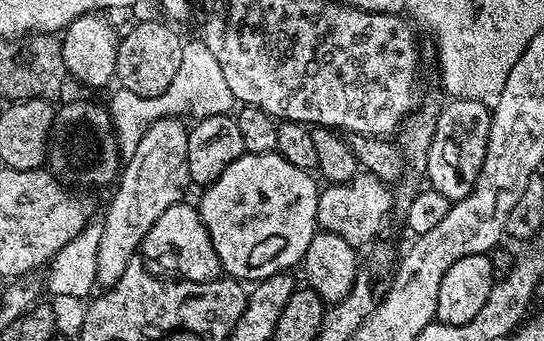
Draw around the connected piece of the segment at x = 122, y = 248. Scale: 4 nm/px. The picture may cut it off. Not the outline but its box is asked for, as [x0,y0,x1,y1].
[96,118,190,288]

